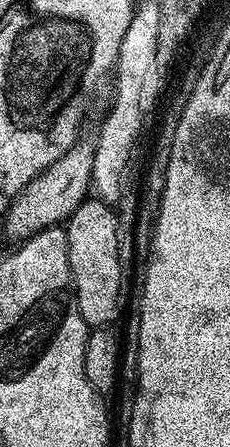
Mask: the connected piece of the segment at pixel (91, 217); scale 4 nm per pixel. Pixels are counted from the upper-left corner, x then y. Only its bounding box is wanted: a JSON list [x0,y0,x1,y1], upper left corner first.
[65,197,122,328]

